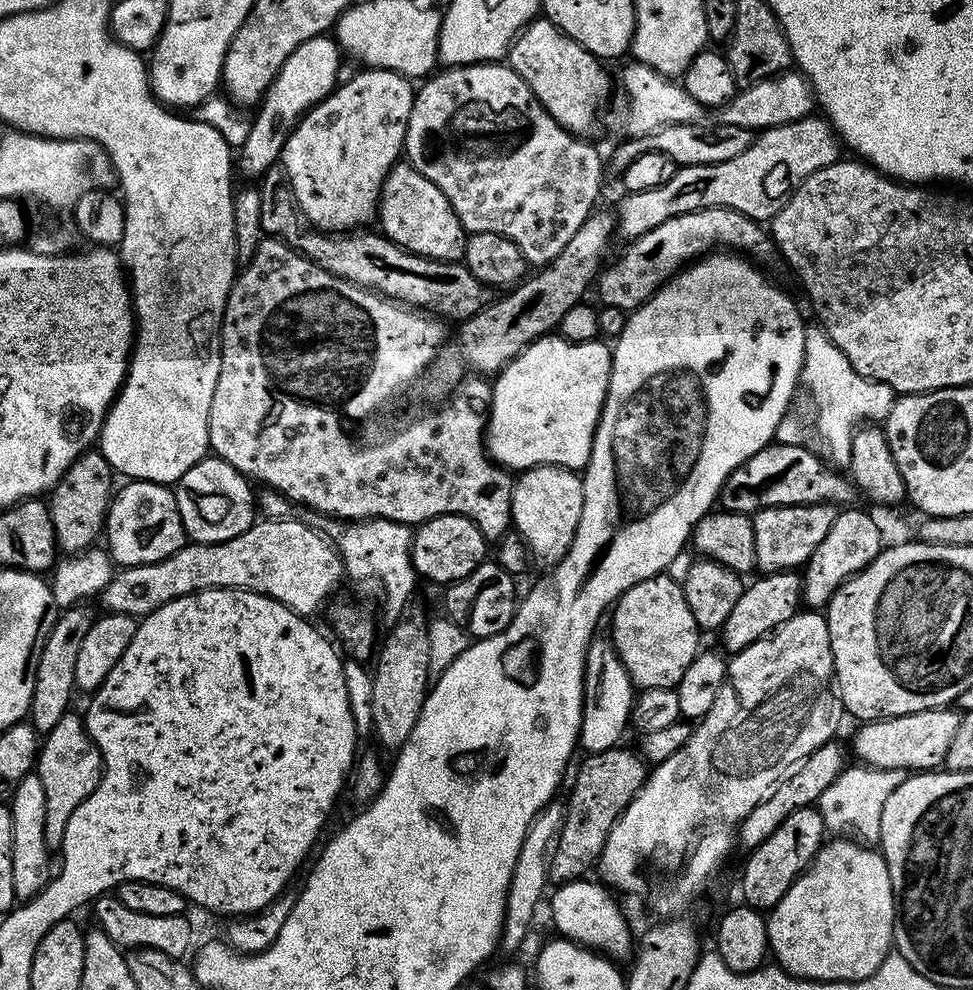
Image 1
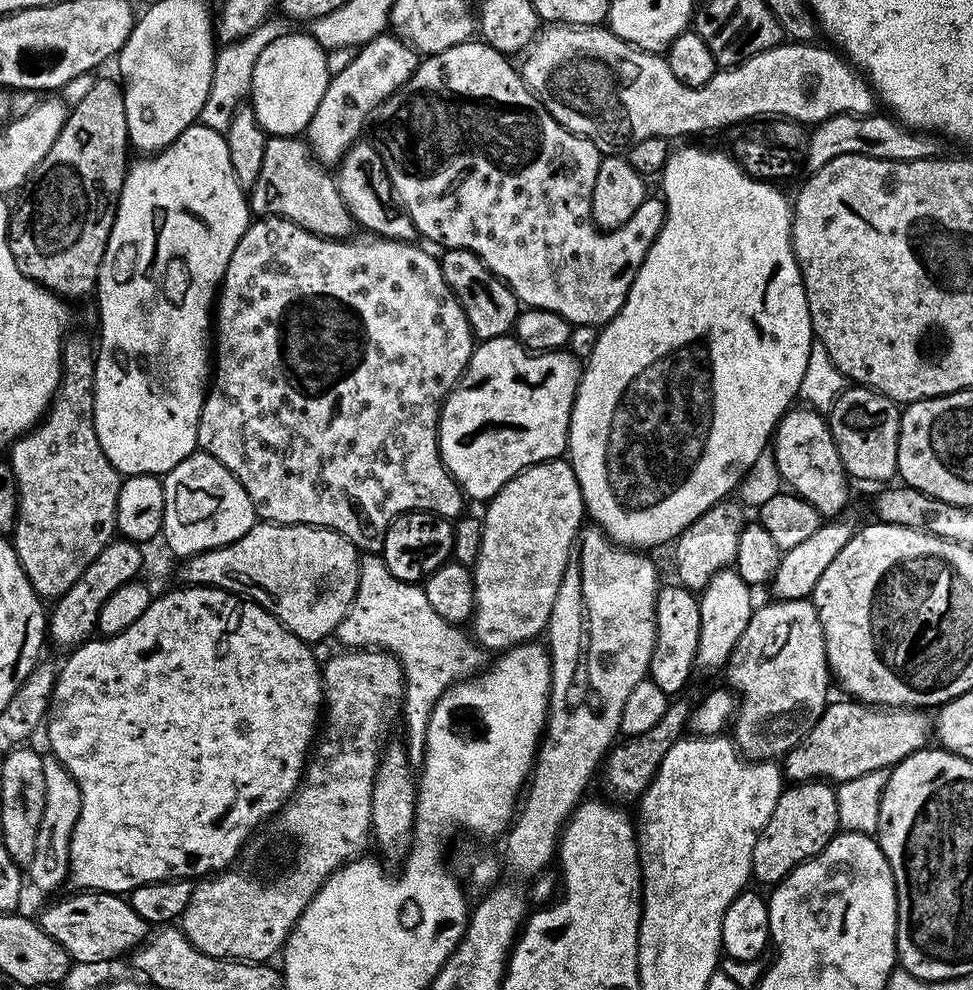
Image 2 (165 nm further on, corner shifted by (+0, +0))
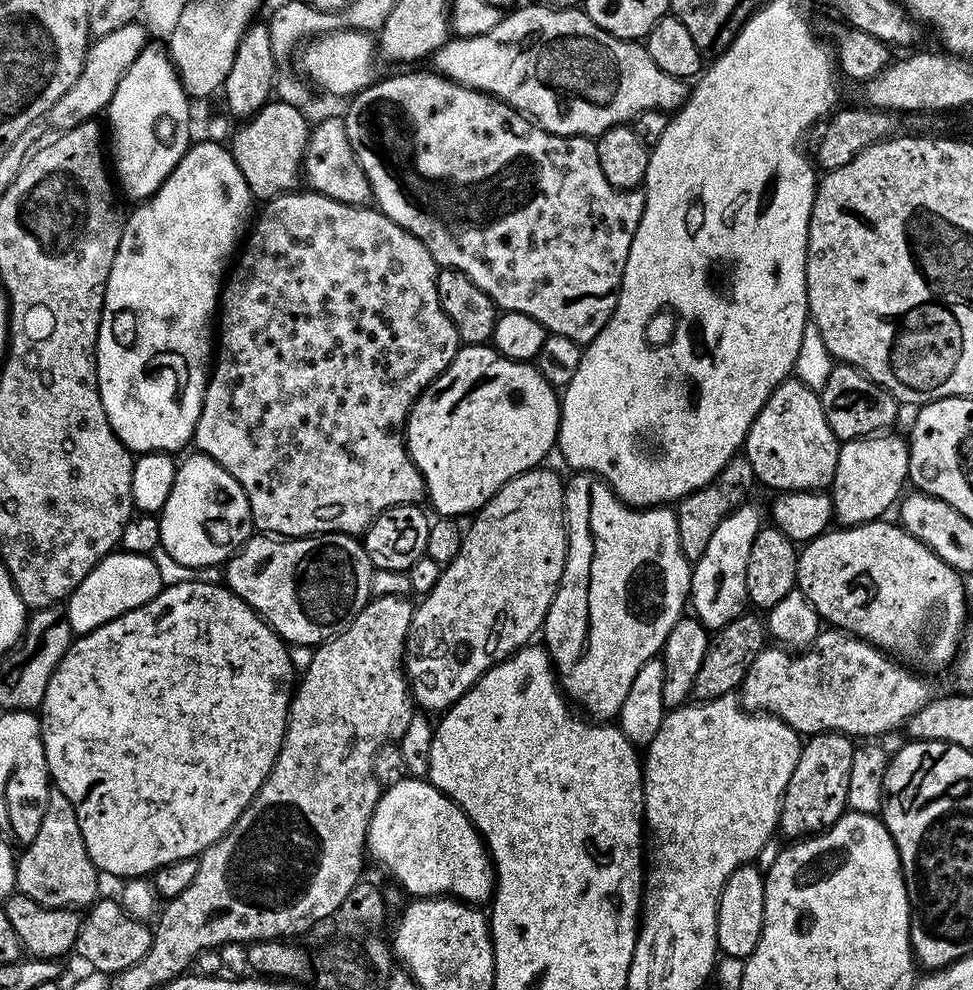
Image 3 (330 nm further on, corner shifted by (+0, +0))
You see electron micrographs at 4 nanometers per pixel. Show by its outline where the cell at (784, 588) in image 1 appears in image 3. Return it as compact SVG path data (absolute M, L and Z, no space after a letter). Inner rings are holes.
M877 434L857 440L845 440L838 450L838 466L830 485L832 514L840 526L868 524L887 517L901 499L908 478L908 445L905 437Z

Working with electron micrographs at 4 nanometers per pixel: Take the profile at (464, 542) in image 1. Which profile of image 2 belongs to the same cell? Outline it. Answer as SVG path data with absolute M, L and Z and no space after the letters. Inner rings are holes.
M407 512L402 514L390 526L384 535L382 555L390 574L394 578L411 584L420 584L434 570L452 560L454 546L453 521L447 516L436 516L432 512Z

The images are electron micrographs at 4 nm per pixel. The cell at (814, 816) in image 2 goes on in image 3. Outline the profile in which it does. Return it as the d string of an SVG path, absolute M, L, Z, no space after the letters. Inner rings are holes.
M822 732L809 735L803 741L798 766L790 774L790 782L780 801L779 835L795 842L817 832L824 832L844 815L851 790L851 768L857 745L841 732Z

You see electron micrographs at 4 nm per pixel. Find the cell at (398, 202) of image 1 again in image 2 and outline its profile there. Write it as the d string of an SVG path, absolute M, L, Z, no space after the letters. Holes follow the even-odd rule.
M357 142L344 155L334 175L336 185L350 210L353 221L364 227L368 234L382 236L386 240L411 241L417 235L408 213L402 210L402 205L396 193L392 191L392 183L384 169L382 158L371 143Z

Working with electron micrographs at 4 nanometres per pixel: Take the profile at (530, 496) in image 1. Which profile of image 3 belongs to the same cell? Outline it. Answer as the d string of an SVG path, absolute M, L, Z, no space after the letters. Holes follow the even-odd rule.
M548 466L531 468L528 472L523 472L514 478L510 478L510 482L503 484L482 505L480 511L471 517L472 525L466 528L464 532L462 550L458 550L458 558L454 558L454 562L443 565L434 590L430 590L427 596L419 601L420 604L417 603L415 605L408 637L404 643L404 671L408 678L408 687L412 693L412 699L419 707L421 704L422 707L429 708L429 710L424 710L429 713L436 712L435 714L443 713L451 708L456 700L465 696L494 665L501 664L507 656L525 647L531 641L528 639L535 632L537 635L543 629L544 619L554 602L554 594L560 585L562 570L566 566L566 554L568 553L568 526L564 523L564 486L565 481L563 479L560 480L559 474L551 472Z

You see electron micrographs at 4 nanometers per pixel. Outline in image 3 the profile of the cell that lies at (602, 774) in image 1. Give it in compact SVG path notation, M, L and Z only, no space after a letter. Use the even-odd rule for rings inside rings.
M751 614L734 618L734 622L715 629L708 637L706 658L702 658L698 678L694 678L692 696L697 701L703 702L733 695L746 678L746 672L754 658L757 658L759 652L765 649L768 639L765 621L763 619L760 621L758 617Z

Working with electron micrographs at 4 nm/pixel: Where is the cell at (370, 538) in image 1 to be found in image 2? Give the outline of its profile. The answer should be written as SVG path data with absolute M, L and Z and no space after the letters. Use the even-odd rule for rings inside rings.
M364 554L360 558L360 577L358 578L358 590L354 594L354 602L350 606L350 610L346 614L346 618L342 618L342 622L338 622L336 631L334 633L335 639L340 639L345 649L348 650L383 650L389 652L391 656L400 663L400 668L404 671L404 699L402 701L402 713L404 712L404 736L402 743L404 749L408 751L408 757L412 763L413 769L419 770L424 764L424 751L426 750L426 726L430 722L430 714L434 710L434 706L438 702L438 698L442 698L442 694L447 688L452 687L453 684L469 679L477 675L478 669L485 663L484 656L486 656L485 649L479 647L471 635L463 627L446 622L446 618L434 614L434 606L430 606L430 602L426 599L423 587L420 584L411 584L405 580L394 578L394 574L390 574L390 570L386 566L383 555L380 554Z

